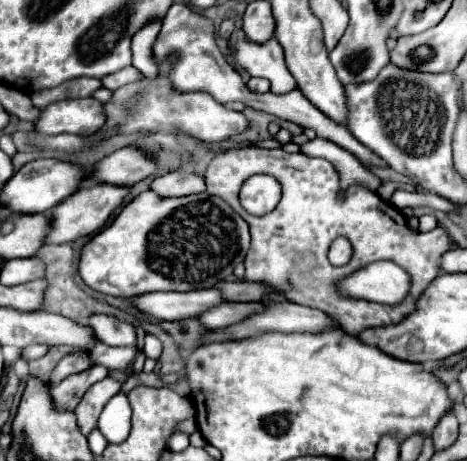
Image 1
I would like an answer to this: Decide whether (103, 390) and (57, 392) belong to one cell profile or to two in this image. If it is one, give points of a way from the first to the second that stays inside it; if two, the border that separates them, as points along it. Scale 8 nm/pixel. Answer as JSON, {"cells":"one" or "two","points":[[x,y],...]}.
{"cells":"two","points":[[75,412],[75,408],[82,400],[84,393],[94,383],[98,383],[98,381],[102,381],[102,379],[109,376]]}

